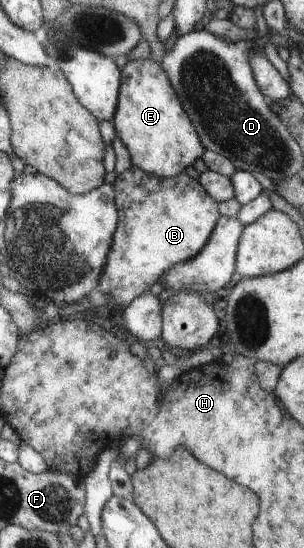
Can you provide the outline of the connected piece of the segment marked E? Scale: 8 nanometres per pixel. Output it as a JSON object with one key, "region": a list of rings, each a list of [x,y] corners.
{"region":[[[151,58],[129,60],[122,68],[121,90],[117,96],[116,110],[114,110],[113,130],[129,152],[131,164],[141,168],[144,172],[156,175],[157,178],[173,177],[185,170],[203,154],[204,144],[198,136],[197,129],[182,108],[165,69]]]}

